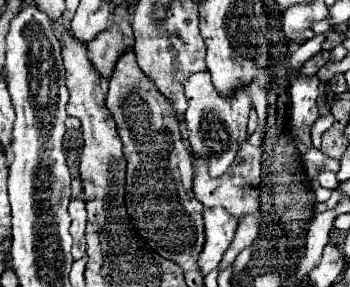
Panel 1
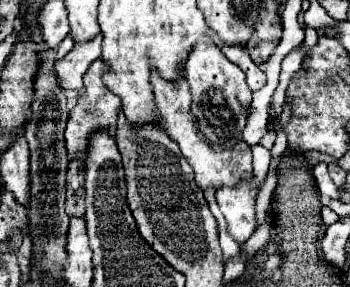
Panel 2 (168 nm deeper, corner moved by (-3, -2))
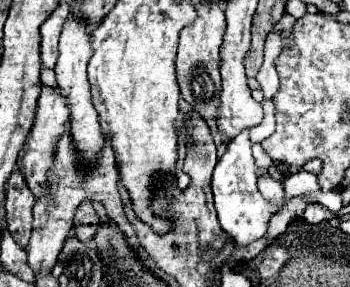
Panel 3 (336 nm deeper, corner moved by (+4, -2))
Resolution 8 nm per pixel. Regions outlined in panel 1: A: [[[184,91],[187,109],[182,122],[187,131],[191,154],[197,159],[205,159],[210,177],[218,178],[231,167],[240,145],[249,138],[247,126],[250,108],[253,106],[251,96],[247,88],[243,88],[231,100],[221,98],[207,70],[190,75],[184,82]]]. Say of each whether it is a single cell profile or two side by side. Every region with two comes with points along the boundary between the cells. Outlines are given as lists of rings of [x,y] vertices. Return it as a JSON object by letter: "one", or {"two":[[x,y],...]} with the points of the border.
{"A":"one"}

